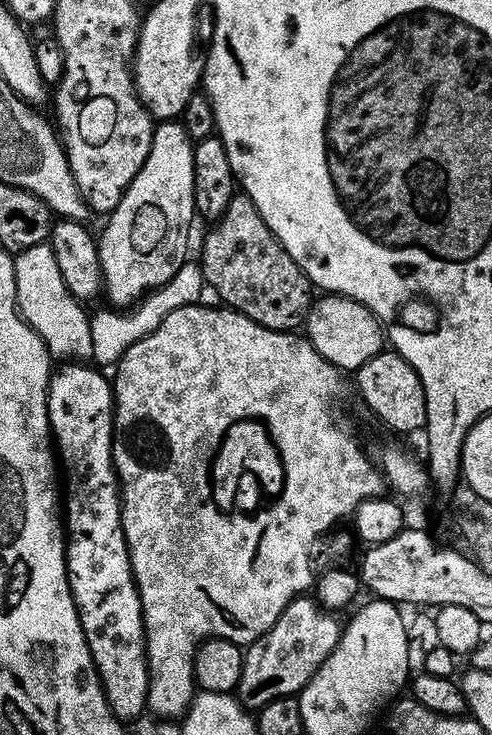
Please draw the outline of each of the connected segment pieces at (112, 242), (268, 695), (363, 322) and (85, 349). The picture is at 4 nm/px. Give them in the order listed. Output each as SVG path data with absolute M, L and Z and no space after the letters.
M179 119L157 123L152 129L150 154L146 154L142 170L134 174L134 182L130 182L130 186L122 194L118 206L107 217L108 225L105 226L104 233L99 233L98 236L96 249L100 259L100 272L104 275L102 292L105 297L108 295L107 303L124 310L170 282L189 259L188 231L192 228L192 220L196 219L194 142Z
M311 595L297 596L290 602L290 606L286 606L286 610L282 610L282 614L278 614L278 622L274 622L274 626L270 626L270 630L266 630L262 638L243 649L244 665L241 668L238 699L245 709L258 710L266 706L266 702L274 702L274 698L296 696L308 685L312 675L320 669L322 662L326 662L326 658L340 641L342 624L335 618L337 617L331 611L321 607L319 601Z
M324 294L313 303L306 321L306 335L308 340L330 362L341 370L355 370L361 368L370 358L374 358L386 348L386 332L380 319L374 313L362 306L358 301L348 296Z
M51 243L35 244L26 250L15 253L14 282L16 283L16 307L24 321L38 333L48 348L48 355L64 362L84 362L91 357L91 336L89 313L84 313L85 305L70 294L66 282L62 282L62 270L58 270L58 262L54 259Z

